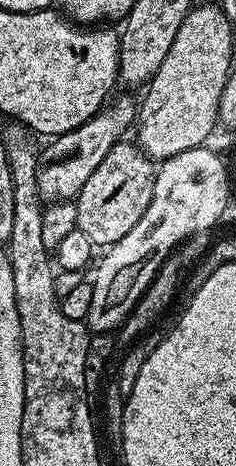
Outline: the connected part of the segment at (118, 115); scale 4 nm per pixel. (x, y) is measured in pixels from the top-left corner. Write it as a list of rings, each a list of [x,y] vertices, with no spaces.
[[[135,97],[133,99],[120,98],[113,106],[105,105],[93,118],[86,120],[86,124],[65,134],[55,135],[49,141],[52,143],[45,148],[44,154],[42,150],[43,161],[45,158],[48,163],[45,166],[43,163],[36,172],[36,183],[41,199],[48,204],[75,199],[86,184],[86,180],[90,180],[94,168],[98,168],[98,164],[102,164],[102,160],[106,160],[106,152],[110,152],[110,148],[114,148],[117,142],[121,141],[123,134],[120,133],[128,125],[131,127],[137,118],[137,99]]]

